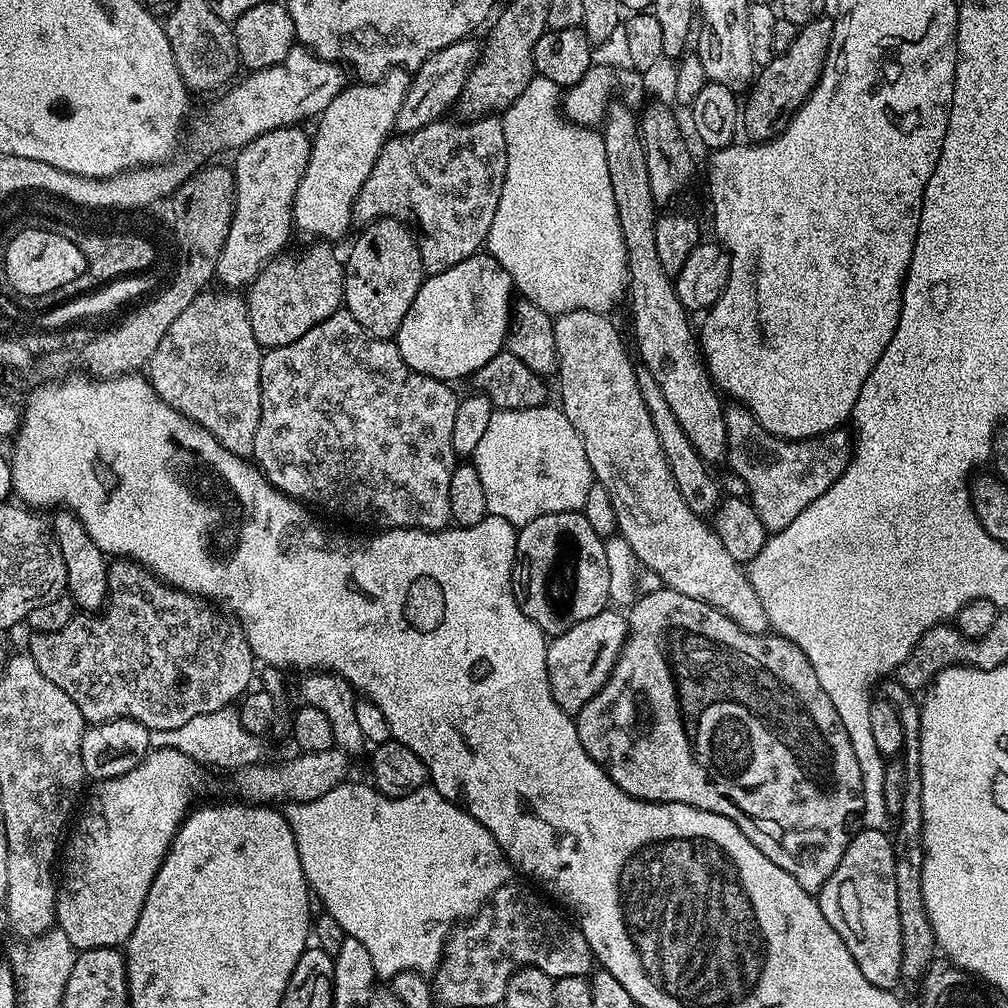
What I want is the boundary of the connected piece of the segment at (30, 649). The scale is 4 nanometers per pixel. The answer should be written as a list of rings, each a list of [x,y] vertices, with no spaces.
[[[127,558],[113,559],[108,565],[108,599],[102,614],[77,615],[76,619],[62,626],[62,630],[37,632],[31,638],[33,640],[26,644],[26,651],[32,655],[34,662],[38,662],[38,670],[46,674],[46,678],[50,678],[50,682],[54,682],[58,690],[70,694],[74,706],[82,710],[88,724],[101,724],[111,720],[133,720],[146,726],[149,732],[177,729],[189,722],[190,718],[213,713],[228,705],[235,705],[253,687],[252,671],[258,668],[257,661],[250,650],[250,642],[246,642],[246,634],[235,620],[229,618],[219,607],[213,606],[204,597],[192,596],[182,591],[181,588],[174,588],[164,583],[159,576],[148,571],[144,565]]]

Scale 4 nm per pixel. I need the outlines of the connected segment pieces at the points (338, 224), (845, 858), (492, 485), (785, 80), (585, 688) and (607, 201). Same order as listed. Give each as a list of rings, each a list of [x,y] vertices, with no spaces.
[[[391,68],[380,80],[371,82],[352,82],[334,98],[334,102],[330,102],[330,106],[326,106],[326,110],[320,113],[316,124],[316,136],[311,137],[312,149],[310,150],[310,158],[306,162],[306,174],[302,178],[302,182],[298,182],[298,194],[294,194],[294,206],[292,207],[292,222],[297,233],[305,232],[308,236],[317,236],[315,239],[320,242],[333,242],[332,240],[340,240],[348,232],[348,227],[353,227],[352,207],[358,198],[358,190],[362,190],[362,184],[366,182],[366,178],[370,178],[370,170],[374,170],[374,162],[378,162],[378,154],[382,154],[384,144],[388,141],[389,136],[393,135],[396,127],[396,119],[398,118],[398,110],[402,110],[402,102],[408,93],[408,85],[410,76],[403,68]]]
[[[861,827],[852,837],[850,846],[846,846],[846,854],[842,854],[838,870],[826,878],[818,893],[818,903],[826,922],[830,922],[838,938],[846,942],[846,950],[850,950],[854,962],[858,962],[858,970],[862,970],[866,982],[889,990],[895,989],[895,984],[902,980],[902,926],[898,926],[898,886],[894,886],[896,855],[892,842],[893,837],[888,832]]]
[[[556,406],[493,411],[470,460],[481,478],[489,513],[517,526],[542,514],[581,511],[594,483],[582,438]]]
[[[825,14],[808,24],[799,25],[790,50],[773,55],[769,64],[759,69],[747,93],[748,101],[745,99],[742,104],[742,128],[753,136],[749,136],[753,141],[773,140],[784,132],[792,120],[792,115],[806,103],[808,95],[816,89],[828,51],[834,42],[830,16]]]
[[[605,610],[594,614],[594,618],[586,618],[586,622],[578,622],[548,640],[548,681],[554,694],[554,702],[558,702],[564,712],[580,712],[582,706],[586,706],[586,702],[590,702],[590,698],[594,698],[594,694],[602,690],[618,662],[620,651],[628,637],[628,622],[623,611],[612,611]]]
[[[533,75],[532,80],[514,98],[510,107],[502,113],[504,137],[506,138],[506,178],[502,186],[502,198],[498,198],[498,210],[494,214],[494,222],[488,231],[486,241],[487,255],[495,258],[510,274],[515,291],[531,304],[538,304],[543,312],[559,314],[570,310],[588,310],[590,312],[611,313],[611,308],[619,300],[623,301],[628,287],[628,259],[626,258],[626,242],[622,238],[622,226],[618,222],[618,206],[614,206],[614,189],[610,187],[610,170],[606,166],[606,146],[603,135],[593,127],[584,128],[565,118],[561,112],[562,89],[550,78]]]

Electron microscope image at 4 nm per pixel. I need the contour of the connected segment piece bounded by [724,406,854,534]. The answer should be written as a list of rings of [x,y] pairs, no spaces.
[[[732,406],[725,411],[728,431],[728,455],[726,457],[736,476],[748,487],[747,499],[756,509],[762,526],[769,534],[786,530],[814,498],[822,498],[830,486],[846,470],[852,459],[854,440],[844,433],[843,427],[833,432],[815,436],[809,440],[784,440],[770,434],[754,418],[754,414],[743,406]]]

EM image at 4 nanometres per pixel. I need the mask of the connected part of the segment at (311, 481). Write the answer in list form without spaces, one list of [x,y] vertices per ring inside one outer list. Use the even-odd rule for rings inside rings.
[[[341,308],[335,312],[330,318],[326,318],[322,322],[318,322],[318,326],[314,326],[310,330],[306,330],[306,334],[302,334],[302,338],[298,338],[298,342],[290,342],[290,346],[282,346],[281,348],[270,348],[263,353],[261,358],[261,402],[260,417],[258,418],[258,430],[254,434],[254,446],[252,447],[252,456],[258,465],[264,477],[267,478],[275,486],[279,492],[284,492],[297,502],[303,502],[305,505],[313,506],[317,504],[320,508],[329,508],[332,512],[337,512],[340,516],[345,516],[348,520],[360,524],[363,520],[372,520],[377,516],[381,520],[381,525],[391,526],[394,528],[425,528],[428,532],[438,532],[442,528],[449,527],[453,523],[450,512],[450,478],[454,468],[458,464],[456,451],[450,446],[450,437],[454,431],[454,414],[458,411],[457,393],[452,393],[453,385],[451,383],[435,380],[432,376],[424,376],[421,372],[415,372],[410,366],[406,366],[406,362],[402,358],[402,354],[398,350],[398,346],[392,340],[375,340],[373,336],[362,330],[362,326],[358,326],[358,322],[351,316],[347,309]]]

